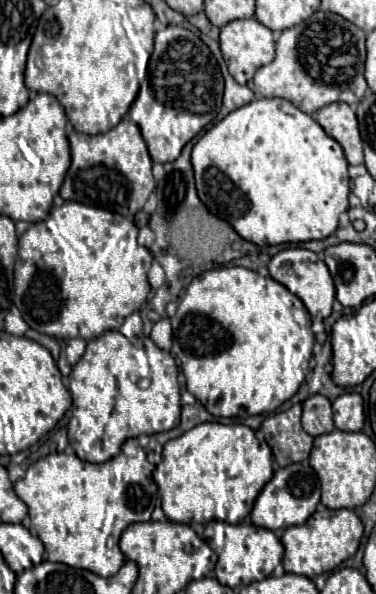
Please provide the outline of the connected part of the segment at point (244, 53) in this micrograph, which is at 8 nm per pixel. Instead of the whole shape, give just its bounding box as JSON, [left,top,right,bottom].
[219,18,275,84]

